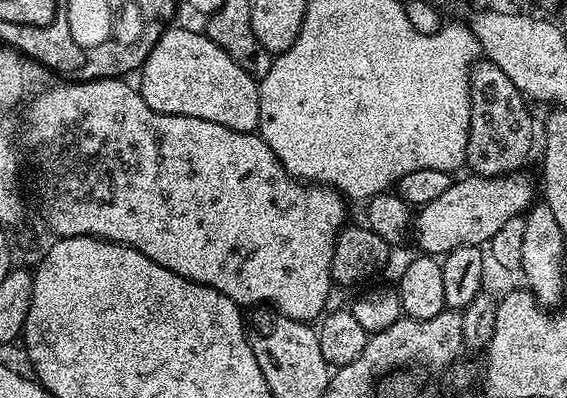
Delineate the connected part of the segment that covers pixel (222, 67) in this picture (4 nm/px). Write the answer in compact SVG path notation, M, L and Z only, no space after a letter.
M168 28L152 44L139 69L138 91L146 106L171 116L218 122L235 132L256 132L260 126L260 89L257 77L246 74L203 31Z

